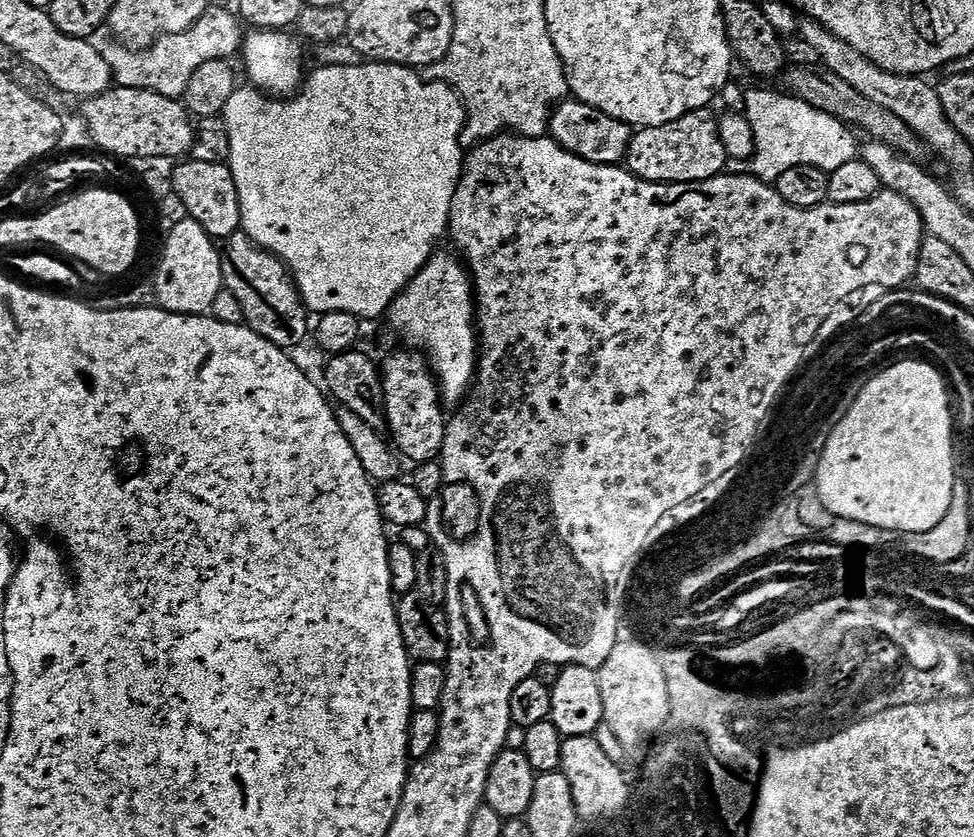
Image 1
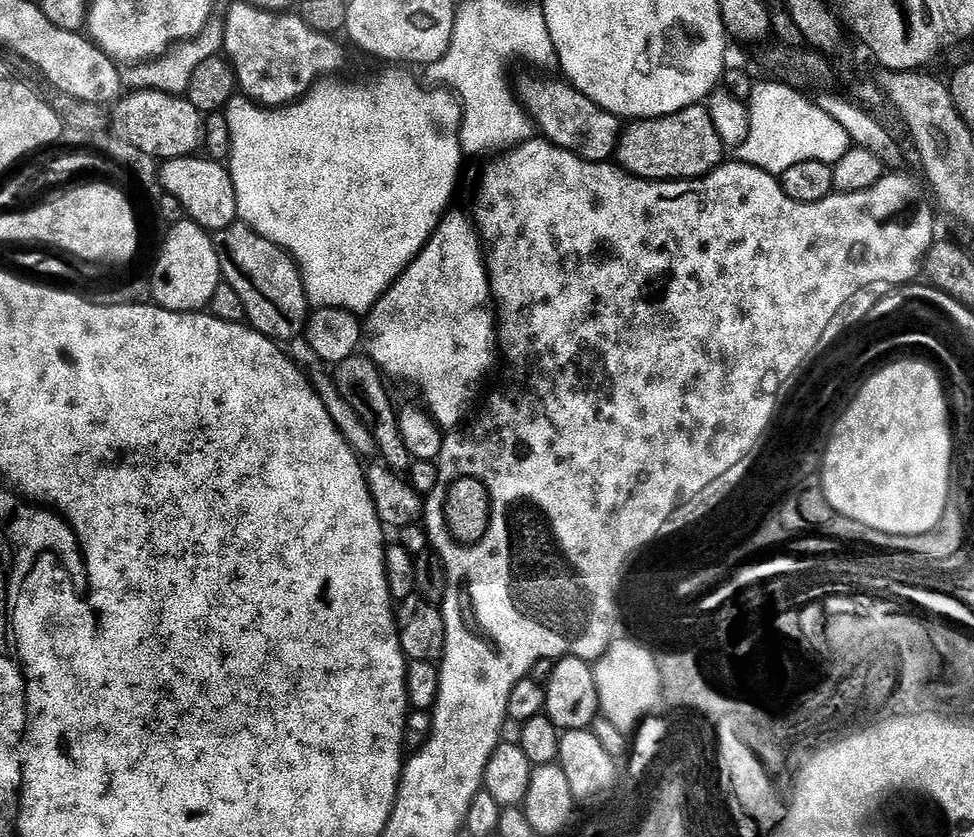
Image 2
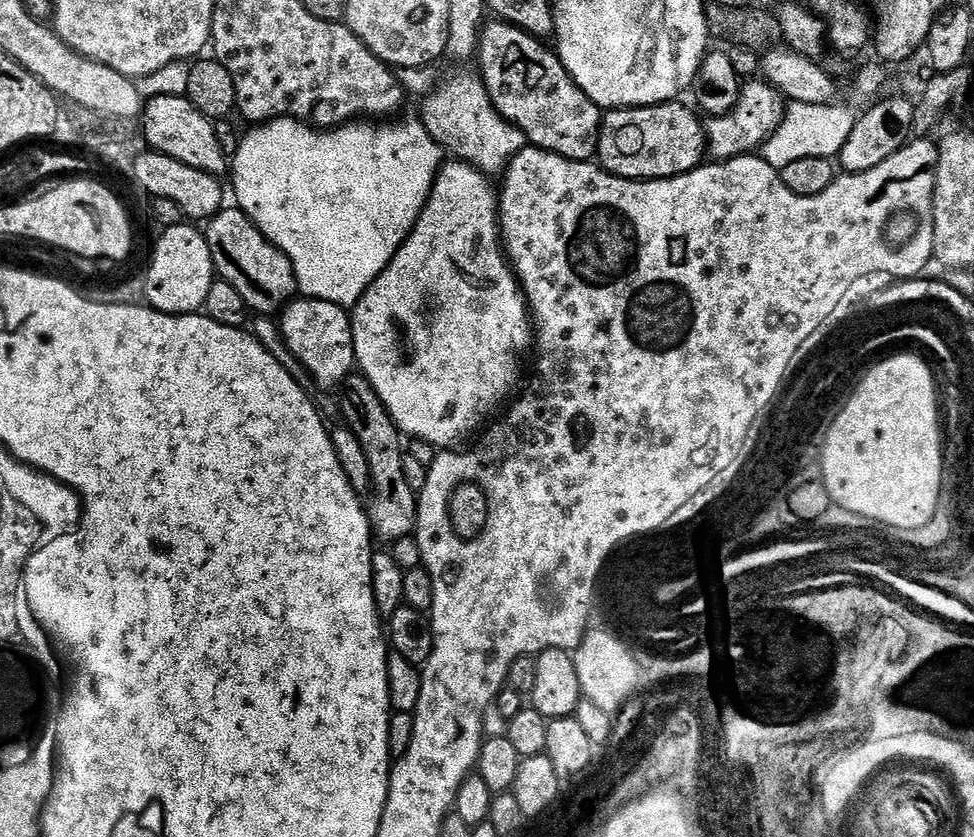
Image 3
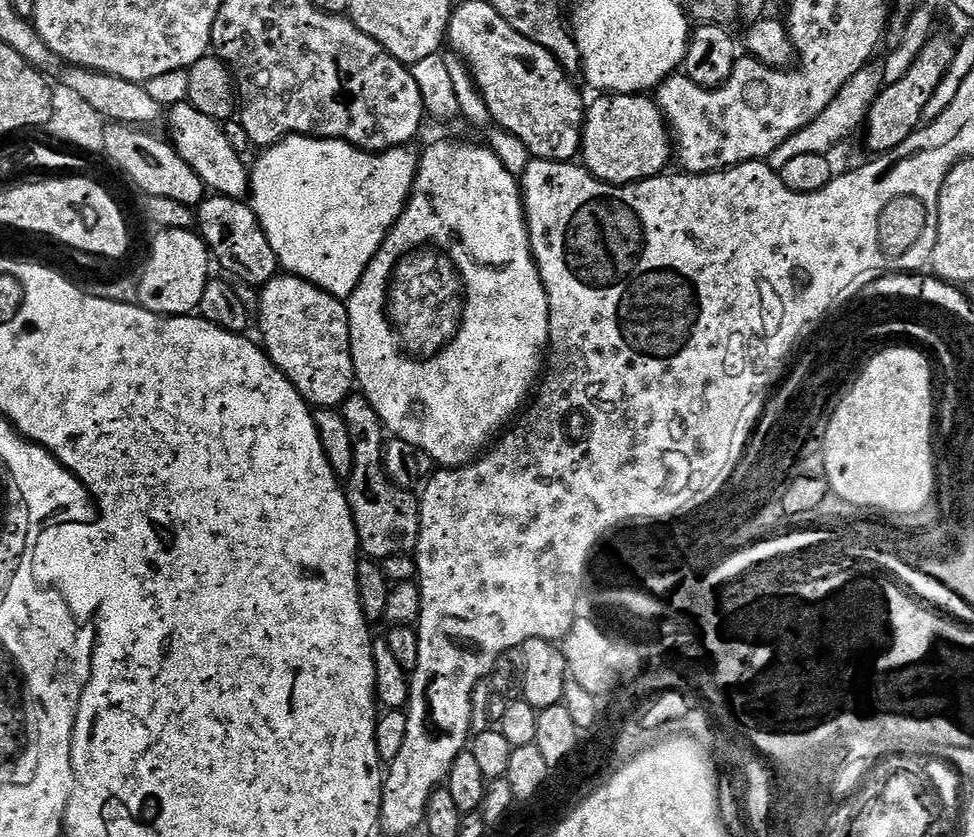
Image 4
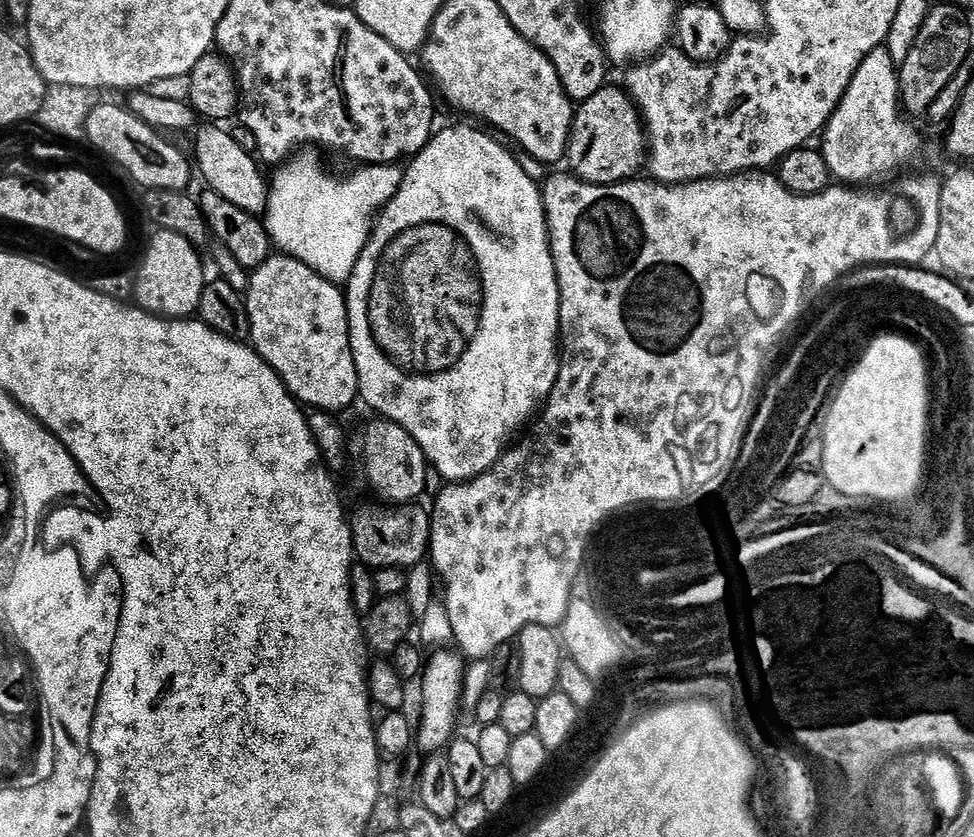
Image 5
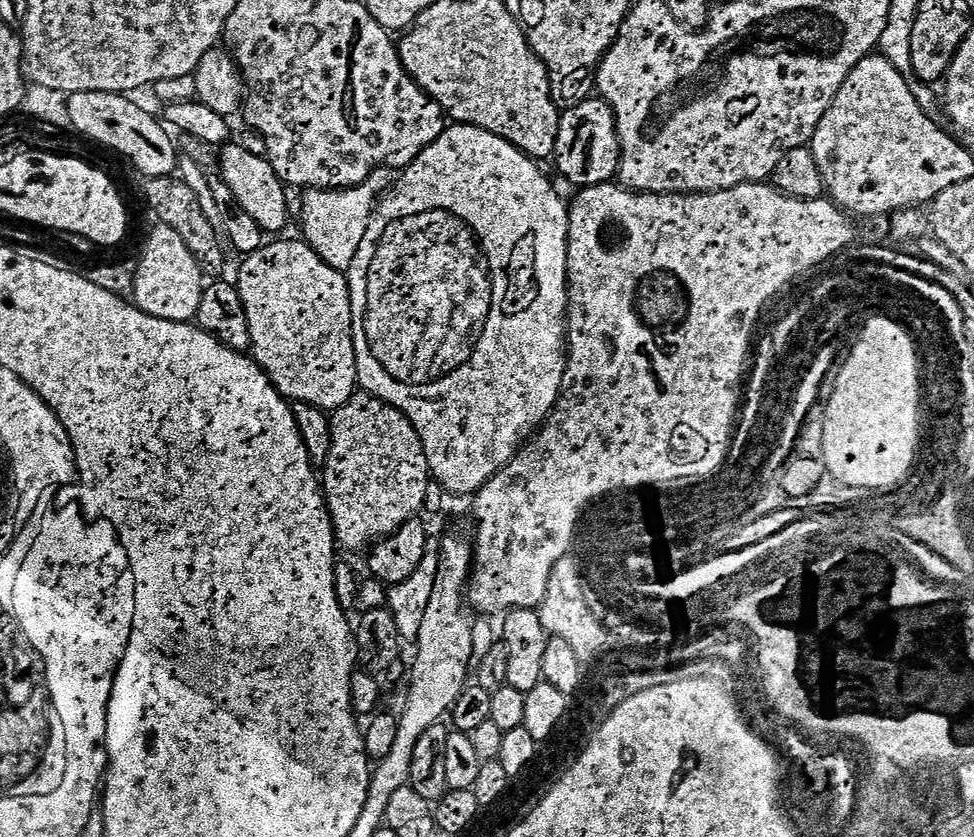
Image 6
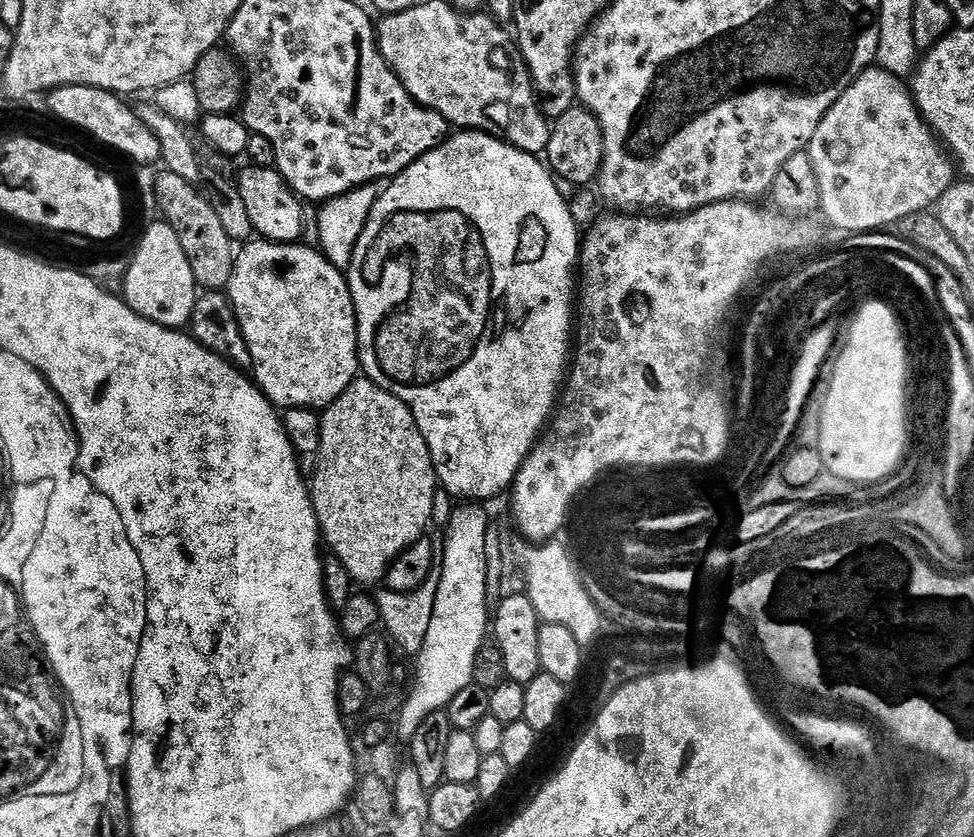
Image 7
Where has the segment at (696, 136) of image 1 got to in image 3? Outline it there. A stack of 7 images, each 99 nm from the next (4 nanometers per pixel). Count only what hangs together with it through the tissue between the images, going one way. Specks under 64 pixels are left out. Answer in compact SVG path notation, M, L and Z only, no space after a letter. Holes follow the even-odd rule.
M684 102L605 111L600 121L600 167L627 180L665 180L700 167L708 150L706 124L680 103Z

